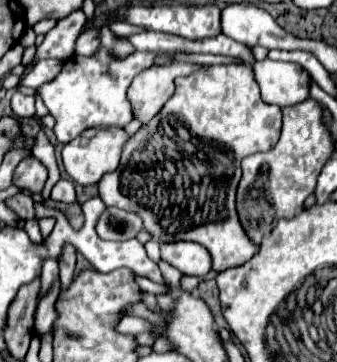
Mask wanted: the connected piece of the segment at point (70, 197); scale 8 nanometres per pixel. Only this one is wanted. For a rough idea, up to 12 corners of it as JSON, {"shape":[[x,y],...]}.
{"shape":[[60,180],[50,194],[56,202],[74,204],[74,182]]}

